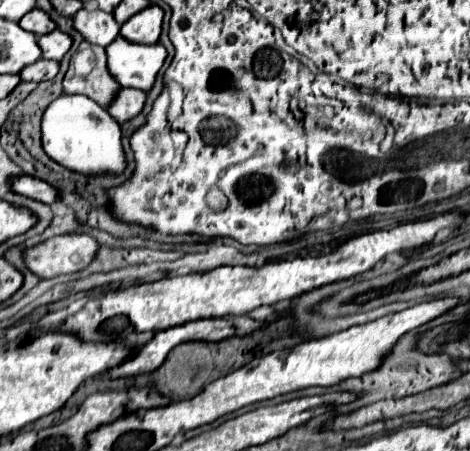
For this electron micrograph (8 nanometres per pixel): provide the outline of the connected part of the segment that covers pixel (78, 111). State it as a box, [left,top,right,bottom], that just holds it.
[42,95,126,173]

